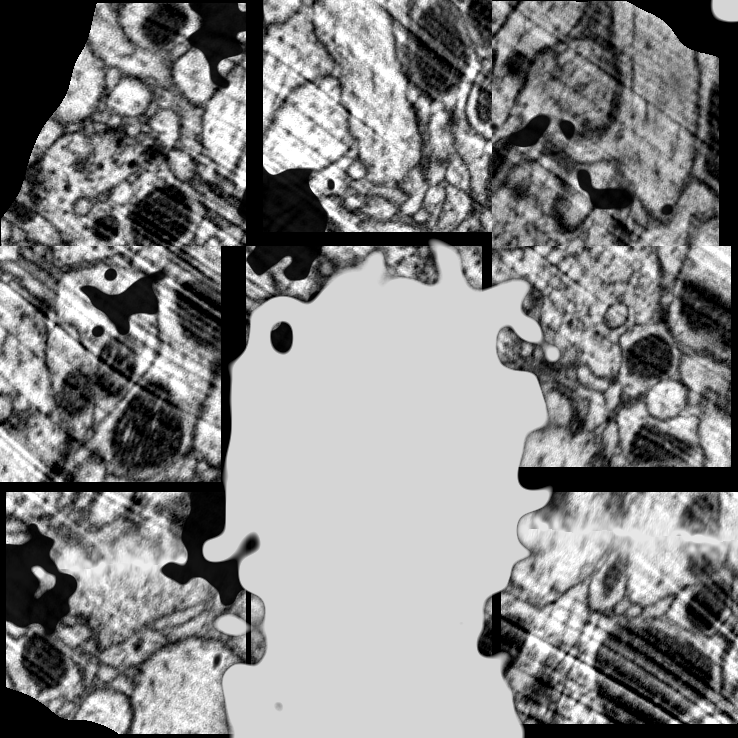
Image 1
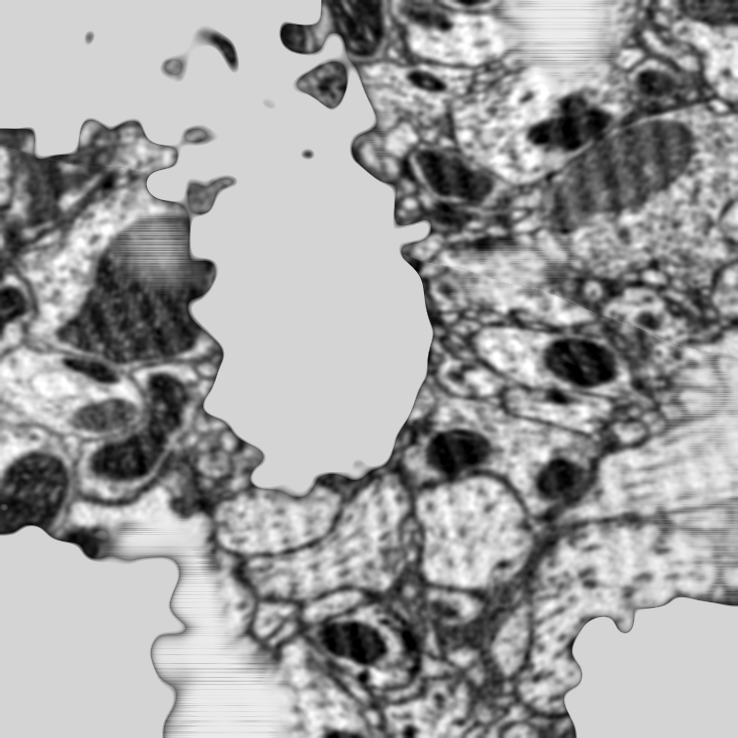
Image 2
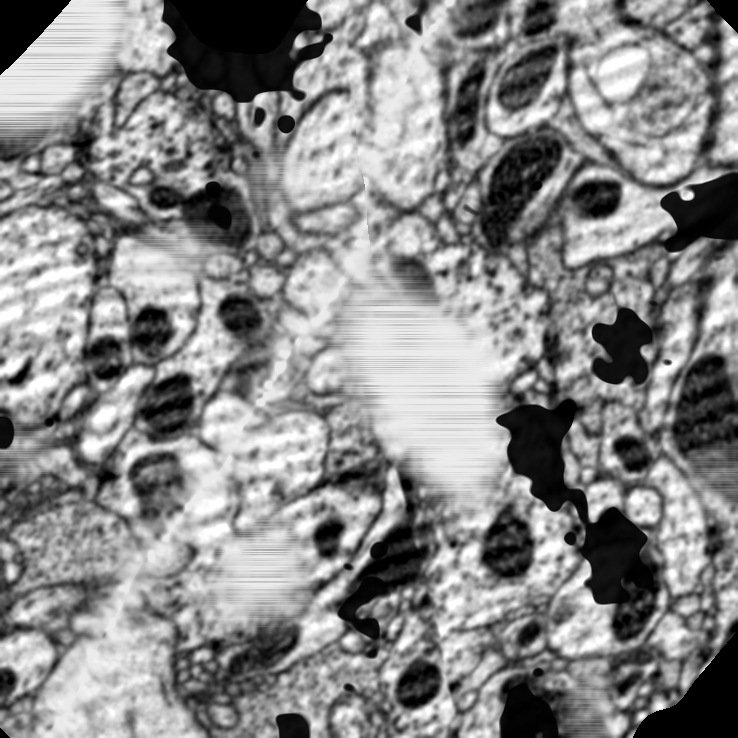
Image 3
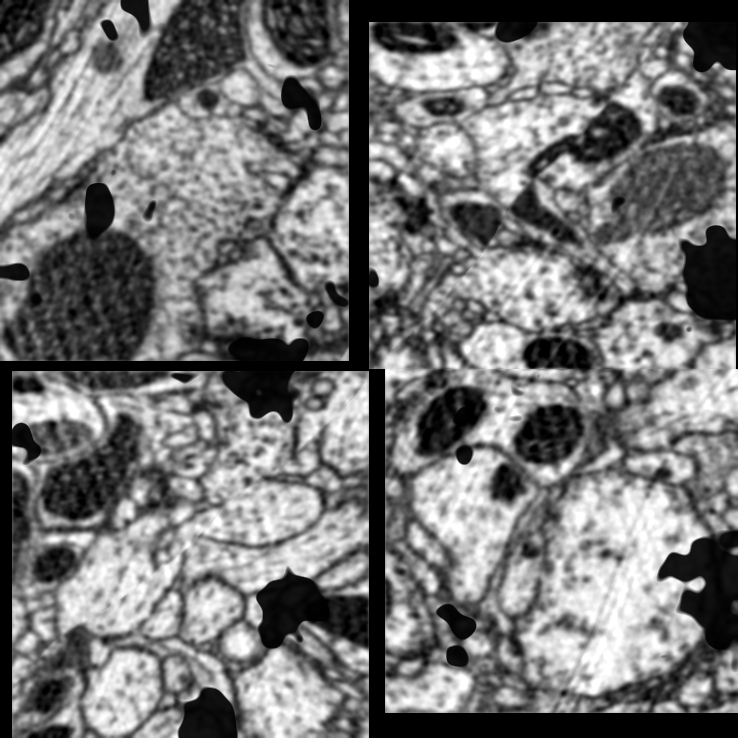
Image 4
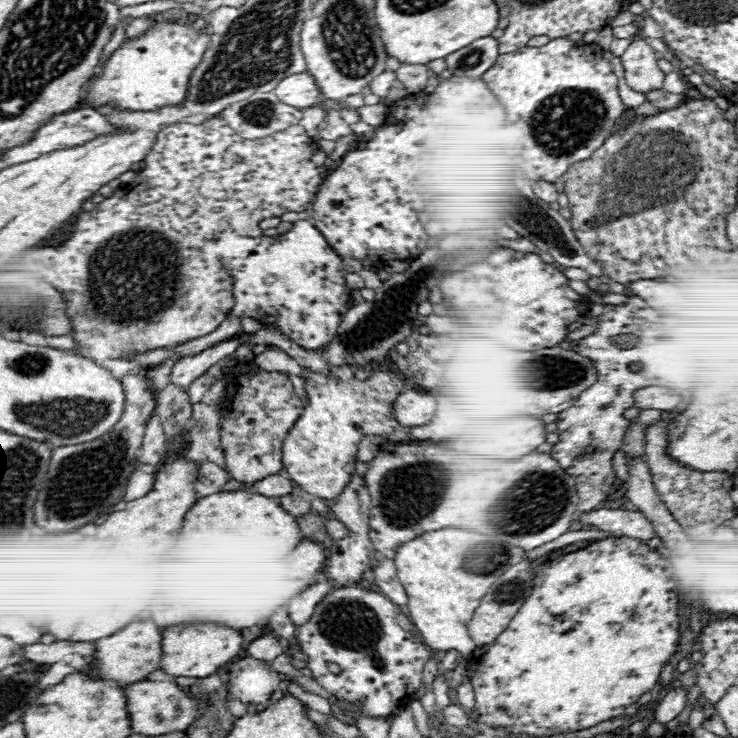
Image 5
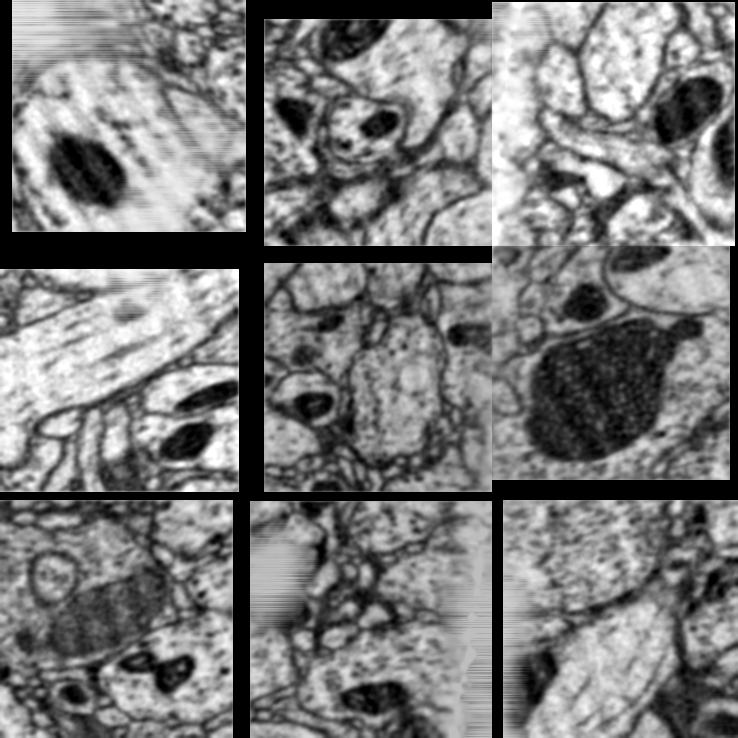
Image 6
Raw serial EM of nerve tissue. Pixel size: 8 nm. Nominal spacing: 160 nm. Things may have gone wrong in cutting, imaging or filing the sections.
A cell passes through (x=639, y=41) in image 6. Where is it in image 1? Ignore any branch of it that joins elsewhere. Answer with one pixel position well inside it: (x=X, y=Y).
(x=352, y=22)

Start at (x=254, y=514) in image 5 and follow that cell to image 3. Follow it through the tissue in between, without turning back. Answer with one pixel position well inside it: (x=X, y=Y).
(x=328, y=158)

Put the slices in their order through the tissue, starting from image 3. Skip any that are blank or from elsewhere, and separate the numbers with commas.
3, 1, 5, 4, 2, 6

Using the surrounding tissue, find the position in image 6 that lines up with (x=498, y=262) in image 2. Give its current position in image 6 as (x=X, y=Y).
(x=216, y=518)

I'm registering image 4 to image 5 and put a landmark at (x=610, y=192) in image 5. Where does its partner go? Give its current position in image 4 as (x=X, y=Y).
(x=634, y=206)

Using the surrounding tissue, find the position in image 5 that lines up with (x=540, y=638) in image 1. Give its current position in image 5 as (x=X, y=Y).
(x=541, y=85)

